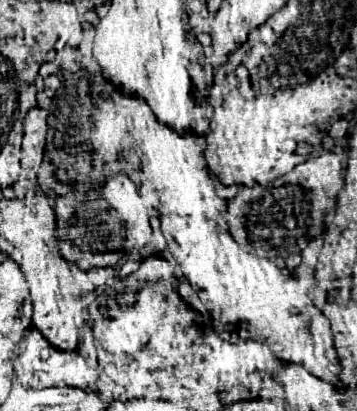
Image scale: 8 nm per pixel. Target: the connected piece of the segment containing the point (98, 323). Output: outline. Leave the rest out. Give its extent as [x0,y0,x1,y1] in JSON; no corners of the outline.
[84,255,180,355]

